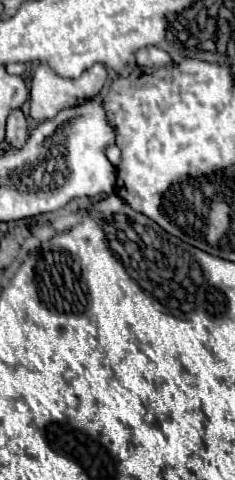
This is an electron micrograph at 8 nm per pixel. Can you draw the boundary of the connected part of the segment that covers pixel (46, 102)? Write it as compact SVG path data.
M40 64L36 68L36 72L32 76L32 84L30 84L30 116L38 122L50 120L64 108L74 108L74 106L84 104L86 100L96 98L100 94L100 90L104 88L104 84L106 84L106 68L102 64L94 64L80 78L62 78L50 66Z

